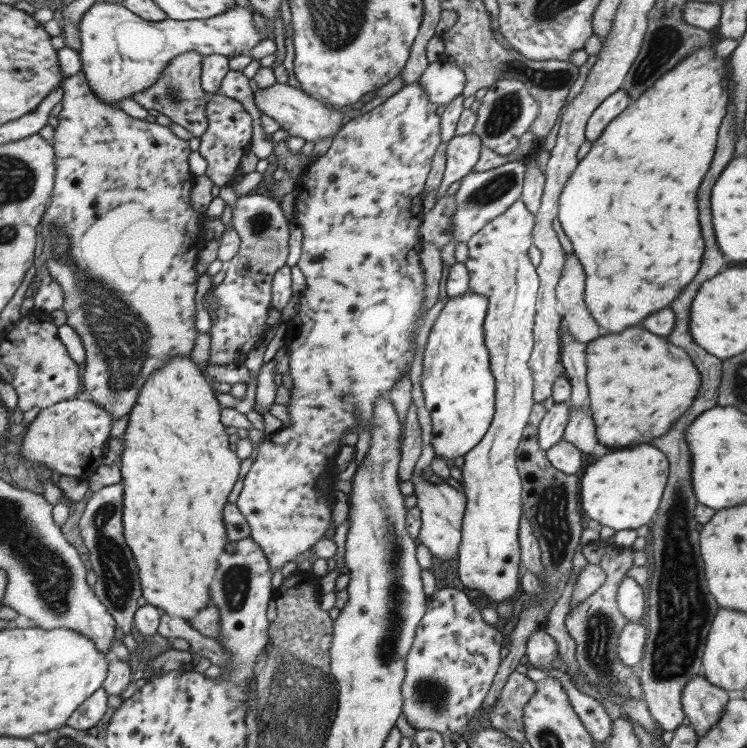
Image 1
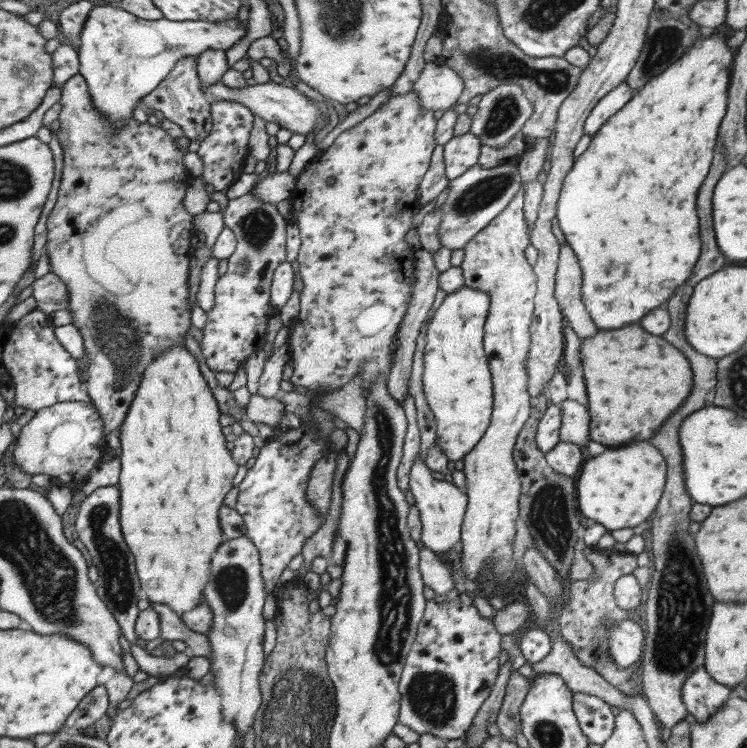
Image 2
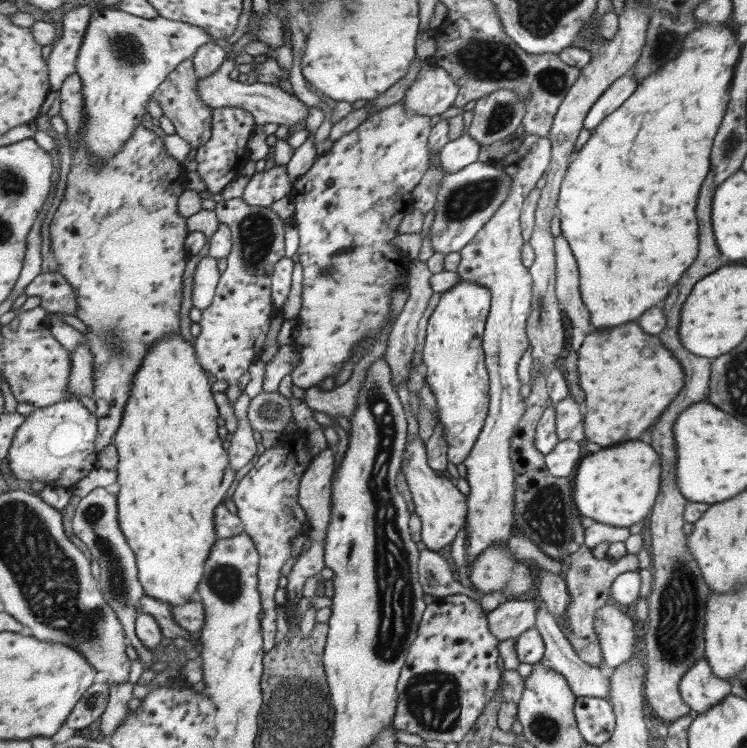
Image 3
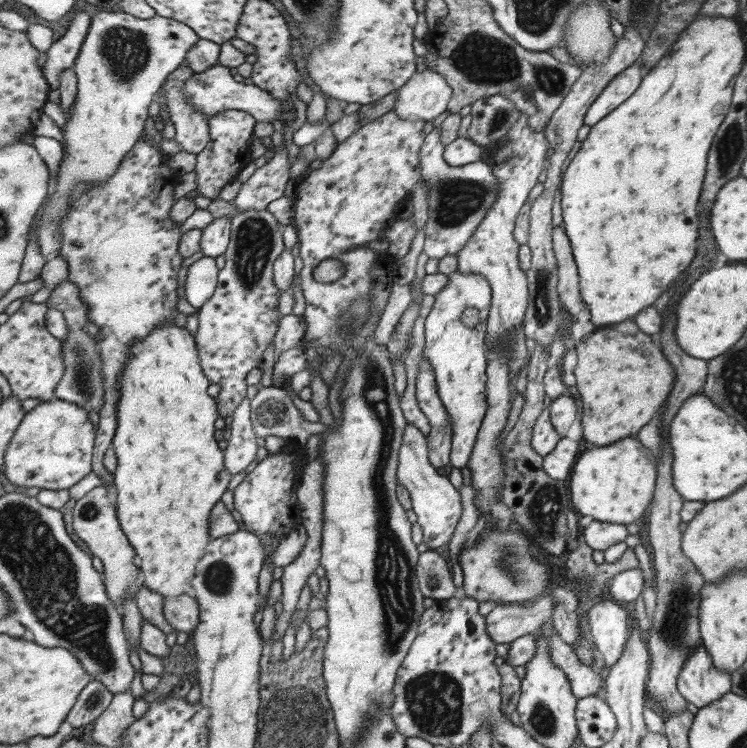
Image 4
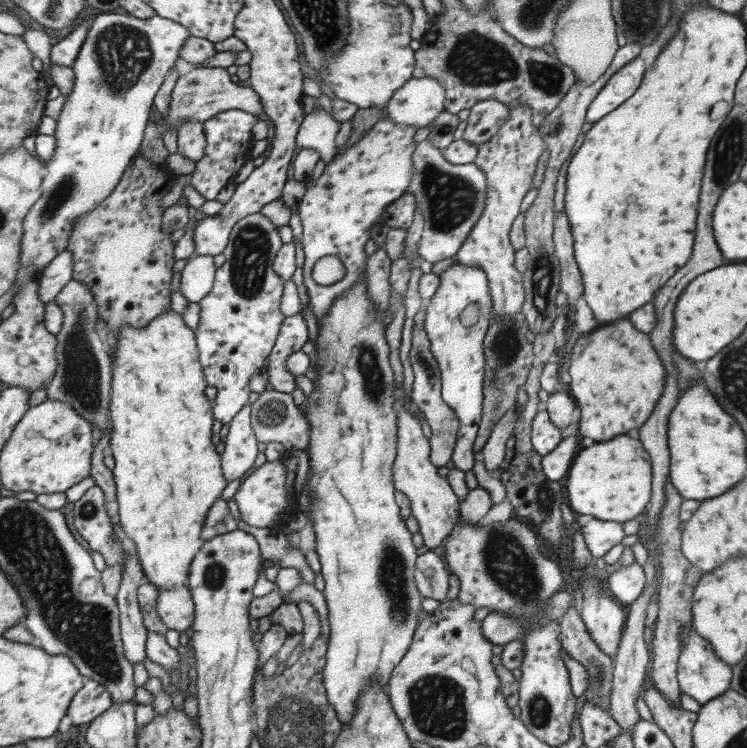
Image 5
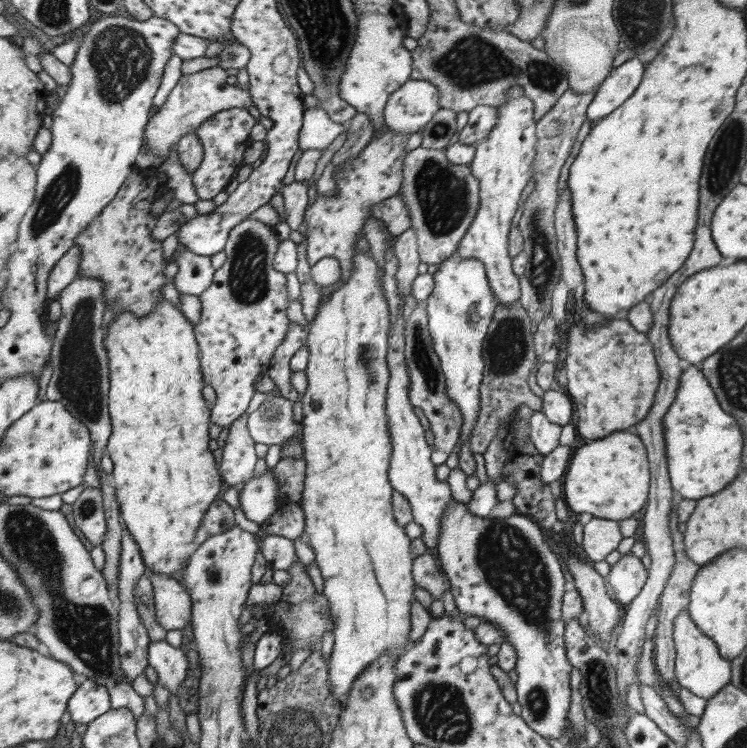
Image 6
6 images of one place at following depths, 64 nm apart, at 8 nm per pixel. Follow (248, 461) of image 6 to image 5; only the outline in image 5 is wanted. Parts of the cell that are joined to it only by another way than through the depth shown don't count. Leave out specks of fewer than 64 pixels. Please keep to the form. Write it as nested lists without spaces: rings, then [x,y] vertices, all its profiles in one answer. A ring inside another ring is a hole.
[[[246,404],[229,424],[231,427],[226,436],[225,450],[221,454],[221,467],[228,483],[248,476],[259,453],[259,441],[251,427],[250,404]]]

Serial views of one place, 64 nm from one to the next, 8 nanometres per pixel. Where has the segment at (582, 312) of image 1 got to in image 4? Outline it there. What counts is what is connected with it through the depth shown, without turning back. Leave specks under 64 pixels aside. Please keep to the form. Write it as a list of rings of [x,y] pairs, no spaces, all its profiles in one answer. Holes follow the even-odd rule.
[[[562,224],[553,228],[553,251],[558,264],[557,291],[559,298],[562,300],[562,306],[566,306],[575,322],[578,313],[582,310],[583,298],[570,239]]]

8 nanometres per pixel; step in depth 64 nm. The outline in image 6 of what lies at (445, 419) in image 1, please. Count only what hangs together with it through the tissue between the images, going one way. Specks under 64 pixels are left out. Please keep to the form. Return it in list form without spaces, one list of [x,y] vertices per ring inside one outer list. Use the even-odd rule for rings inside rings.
[[[458,254],[446,258],[434,276],[434,290],[426,300],[429,331],[435,353],[441,360],[445,376],[447,397],[458,406],[463,416],[461,427],[458,468],[466,476],[476,472],[476,463],[470,448],[469,438],[473,433],[480,413],[480,385],[483,379],[484,359],[482,349],[485,336],[499,303],[490,288],[485,267],[478,260],[464,260]]]

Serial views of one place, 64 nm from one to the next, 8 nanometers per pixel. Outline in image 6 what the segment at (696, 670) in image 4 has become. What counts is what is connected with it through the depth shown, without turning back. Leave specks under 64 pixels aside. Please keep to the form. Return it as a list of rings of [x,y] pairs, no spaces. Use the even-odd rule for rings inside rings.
[[[689,611],[674,620],[674,645],[676,646],[675,676],[679,688],[690,690],[695,696],[712,698],[718,691],[731,683],[731,662],[726,660],[718,651],[714,642],[702,634],[701,630],[692,622]]]

